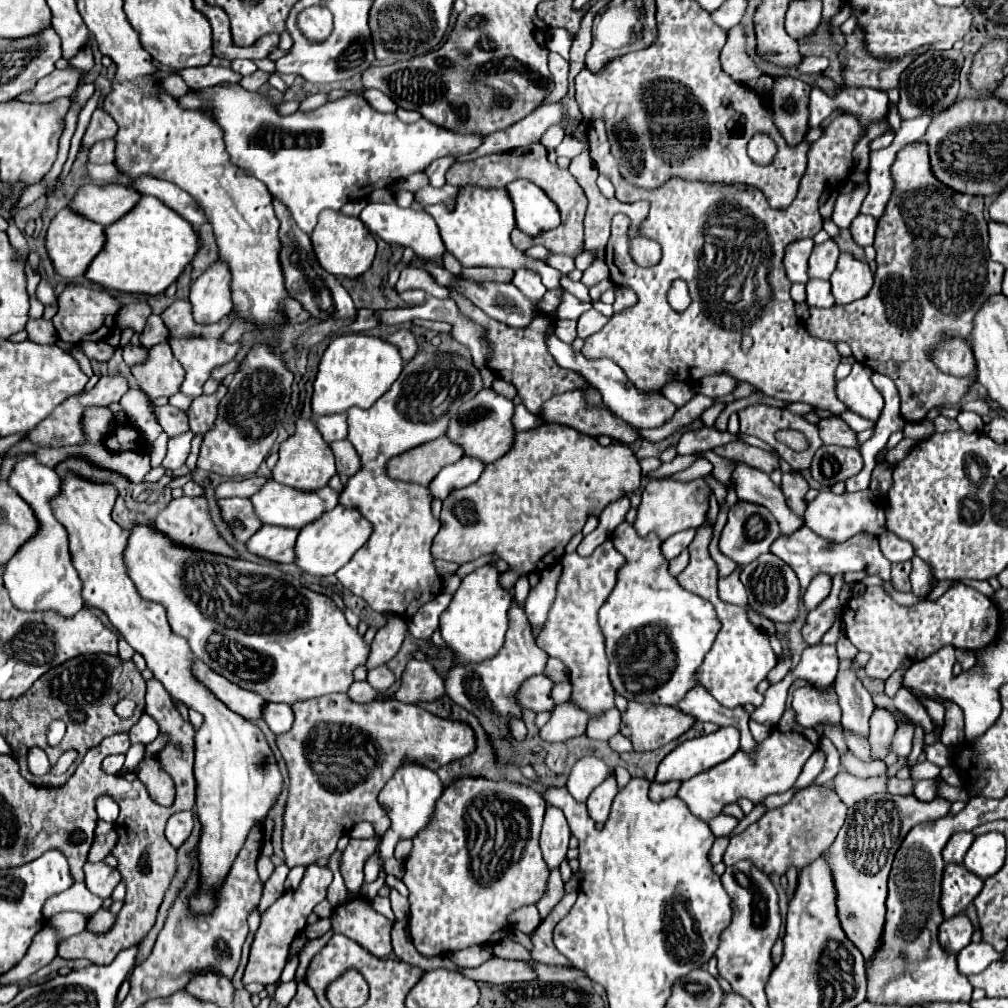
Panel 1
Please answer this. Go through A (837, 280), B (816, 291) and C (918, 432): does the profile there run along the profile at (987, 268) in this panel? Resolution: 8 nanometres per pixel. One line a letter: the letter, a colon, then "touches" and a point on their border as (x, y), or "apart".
A: touches (861, 298)
B: touches (822, 307)
C: touches (915, 421)

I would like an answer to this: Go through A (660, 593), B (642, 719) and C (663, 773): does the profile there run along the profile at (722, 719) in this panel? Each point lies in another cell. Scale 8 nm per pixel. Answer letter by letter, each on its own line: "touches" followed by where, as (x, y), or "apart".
A: touches (685, 694)
B: touches (686, 713)
C: touches (738, 730)

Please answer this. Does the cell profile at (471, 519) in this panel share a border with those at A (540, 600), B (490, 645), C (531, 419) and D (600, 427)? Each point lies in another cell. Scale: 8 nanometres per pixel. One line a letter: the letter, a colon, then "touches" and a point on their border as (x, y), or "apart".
A: touches (549, 566)
B: touches (501, 584)
C: touches (529, 429)
D: touches (571, 427)

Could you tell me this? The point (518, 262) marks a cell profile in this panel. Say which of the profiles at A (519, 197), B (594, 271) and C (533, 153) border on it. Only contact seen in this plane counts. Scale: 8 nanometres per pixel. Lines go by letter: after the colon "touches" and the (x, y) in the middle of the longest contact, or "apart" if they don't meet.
A: touches (512, 206)
B: apart
C: touches (482, 187)

